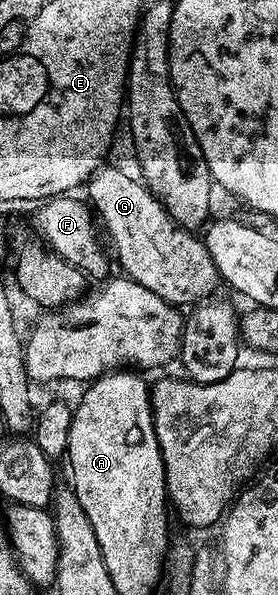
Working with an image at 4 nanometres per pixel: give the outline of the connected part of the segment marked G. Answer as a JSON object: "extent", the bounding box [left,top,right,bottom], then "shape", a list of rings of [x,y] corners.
{"extent":[86,166,222,306],"shape":[[[102,166],[97,170],[92,179],[86,184],[88,196],[87,203],[93,213],[104,223],[104,232],[112,243],[111,255],[120,263],[119,271],[128,279],[146,286],[146,290],[154,290],[158,298],[162,298],[167,304],[177,306],[195,305],[197,302],[207,300],[213,295],[216,287],[222,284],[219,270],[216,269],[214,259],[210,251],[204,245],[203,239],[195,231],[186,229],[170,218],[170,214],[163,208],[154,193],[145,188],[143,183],[135,175],[127,176],[116,168]]]}

